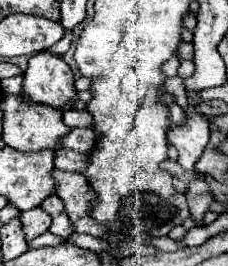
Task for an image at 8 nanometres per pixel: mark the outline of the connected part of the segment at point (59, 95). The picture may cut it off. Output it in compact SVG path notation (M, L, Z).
M42 50L30 58L22 92L34 102L60 108L76 98L74 72L62 56Z

